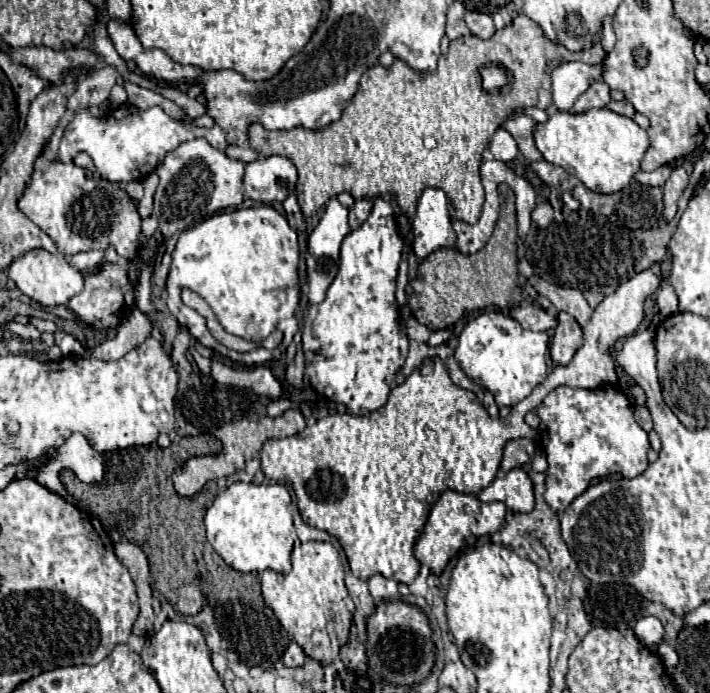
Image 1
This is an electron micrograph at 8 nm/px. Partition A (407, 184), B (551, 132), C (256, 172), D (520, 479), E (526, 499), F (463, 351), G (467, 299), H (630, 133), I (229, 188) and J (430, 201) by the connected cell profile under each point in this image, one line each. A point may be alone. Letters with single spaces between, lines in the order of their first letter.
A
B H
C
D E
F
G
I
J

